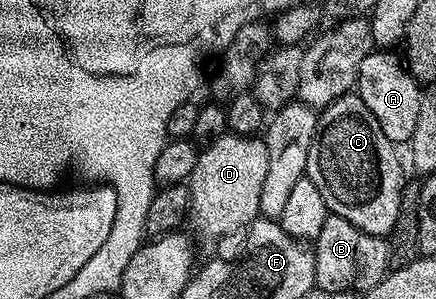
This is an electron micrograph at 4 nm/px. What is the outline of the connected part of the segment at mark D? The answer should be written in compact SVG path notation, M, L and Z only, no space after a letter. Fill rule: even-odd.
M226 131L197 154L189 180L189 217L201 233L233 233L258 220L259 195L267 175L267 147L260 136L240 137Z

